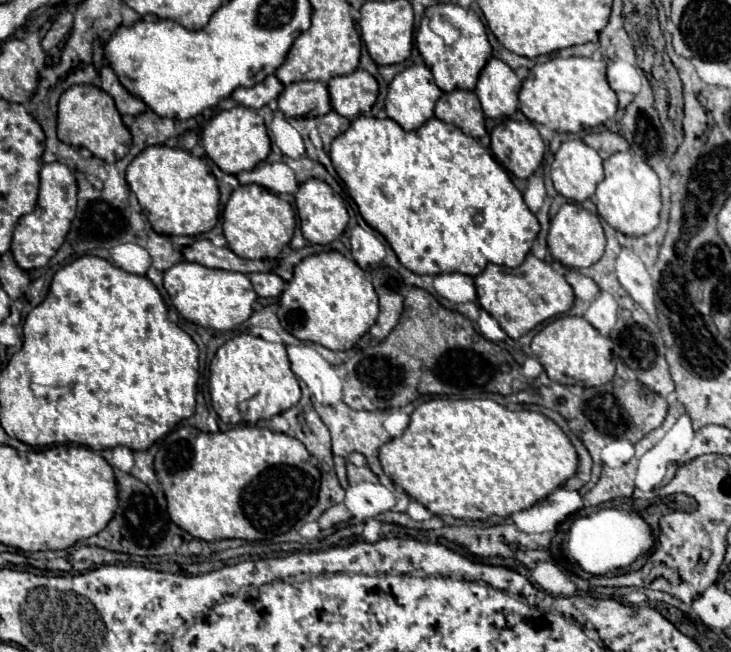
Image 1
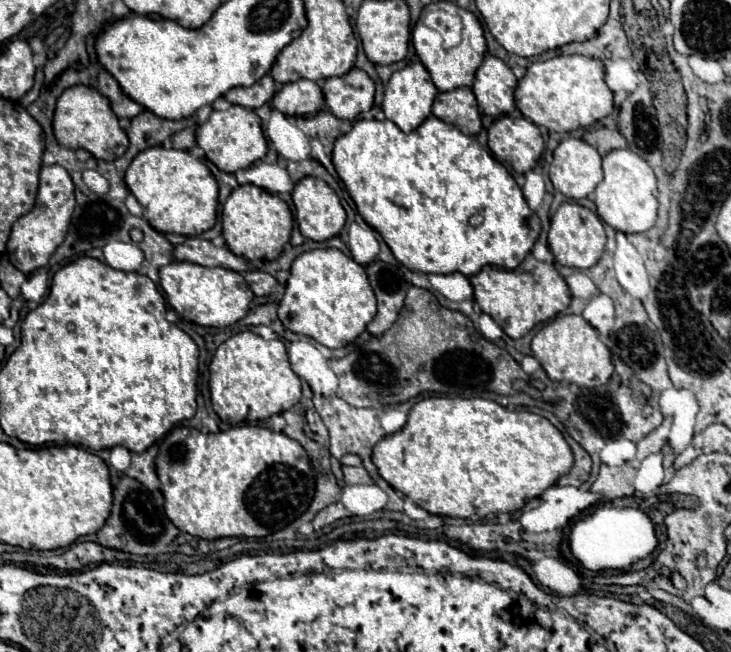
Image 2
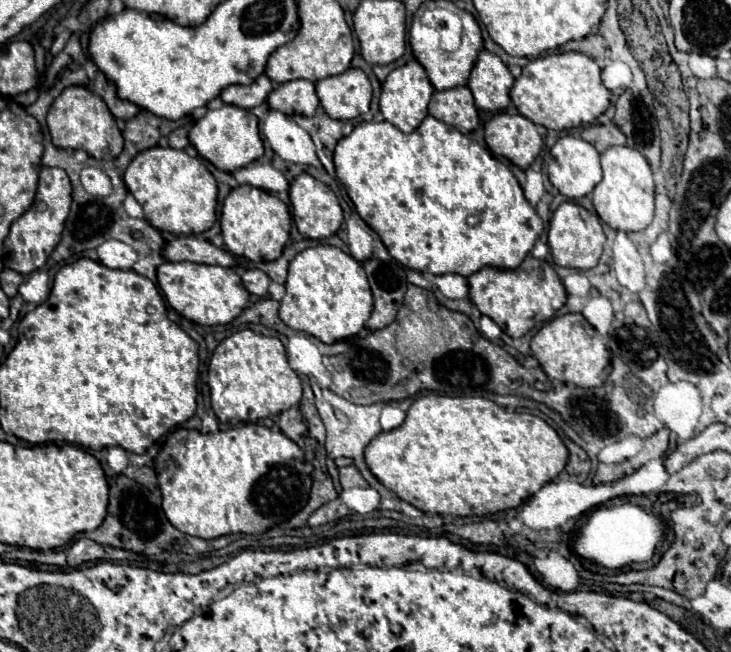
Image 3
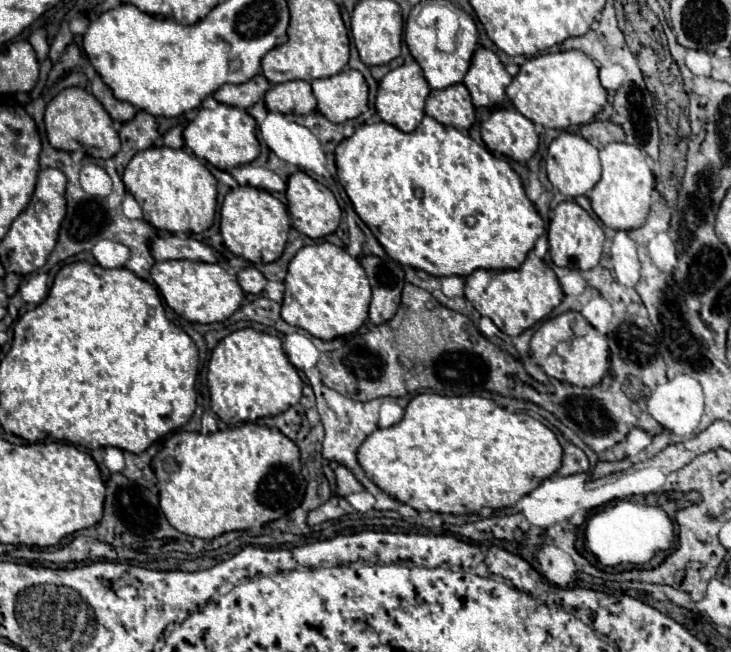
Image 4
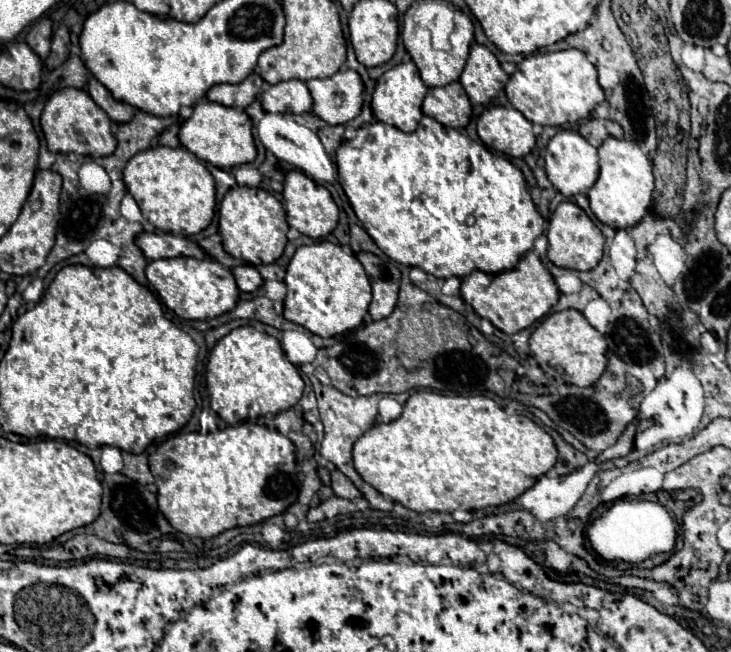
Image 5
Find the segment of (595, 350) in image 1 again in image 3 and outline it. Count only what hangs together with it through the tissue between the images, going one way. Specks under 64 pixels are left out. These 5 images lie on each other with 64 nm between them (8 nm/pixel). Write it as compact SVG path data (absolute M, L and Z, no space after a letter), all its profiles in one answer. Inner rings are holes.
M564 314L546 322L532 338L530 348L534 358L550 378L572 382L580 388L600 386L612 370L610 350L604 338L588 324L588 320L584 320L582 314Z

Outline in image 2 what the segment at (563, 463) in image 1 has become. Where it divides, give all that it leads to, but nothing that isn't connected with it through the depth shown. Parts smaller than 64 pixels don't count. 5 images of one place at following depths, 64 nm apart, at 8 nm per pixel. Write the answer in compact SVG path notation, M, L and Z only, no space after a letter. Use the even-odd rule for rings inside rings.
M424 398L412 406L404 428L382 438L372 448L372 462L378 474L394 490L430 514L454 518L516 512L530 498L556 484L572 468L572 460L574 456L564 436L546 418L526 409L511 411L486 398Z

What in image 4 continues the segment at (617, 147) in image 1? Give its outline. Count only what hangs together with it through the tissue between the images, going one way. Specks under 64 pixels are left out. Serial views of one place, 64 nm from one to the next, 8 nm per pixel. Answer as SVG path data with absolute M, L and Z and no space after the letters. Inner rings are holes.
M594 120L580 128L580 134L596 148L604 148L608 142L624 142L624 130L610 120Z

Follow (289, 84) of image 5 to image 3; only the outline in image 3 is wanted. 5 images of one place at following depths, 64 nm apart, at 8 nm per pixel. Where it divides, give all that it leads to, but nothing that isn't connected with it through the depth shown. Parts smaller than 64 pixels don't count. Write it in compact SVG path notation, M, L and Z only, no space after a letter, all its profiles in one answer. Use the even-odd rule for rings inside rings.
M290 80L284 84L278 84L270 96L268 96L270 110L278 110L284 114L302 114L302 116L314 116L318 108L318 96L314 90L314 84L310 80Z

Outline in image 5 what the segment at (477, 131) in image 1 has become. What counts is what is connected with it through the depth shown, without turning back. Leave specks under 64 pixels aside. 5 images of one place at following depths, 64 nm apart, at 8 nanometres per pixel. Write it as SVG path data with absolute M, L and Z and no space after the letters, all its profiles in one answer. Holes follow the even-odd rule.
M450 82L446 86L428 88L422 104L422 112L444 126L464 128L470 122L472 104L460 82Z

